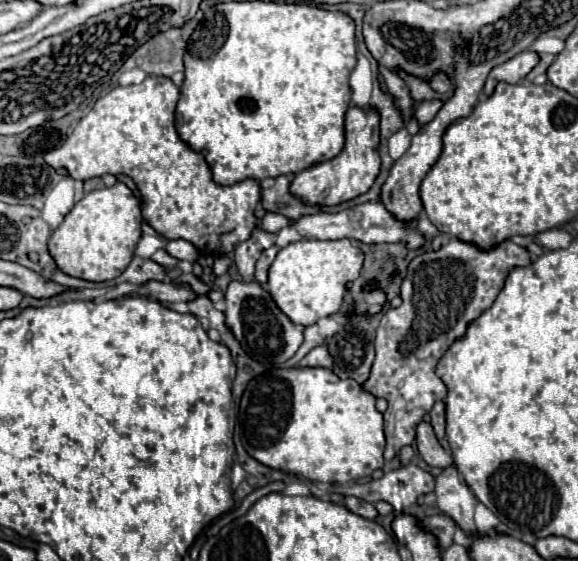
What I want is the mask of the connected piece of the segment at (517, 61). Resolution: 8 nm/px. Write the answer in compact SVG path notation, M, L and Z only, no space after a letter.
M520 52L514 58L510 58L508 62L494 66L486 78L484 94L490 96L490 92L494 92L494 84L498 84L498 82L518 84L534 68L534 64L538 64L536 52Z

